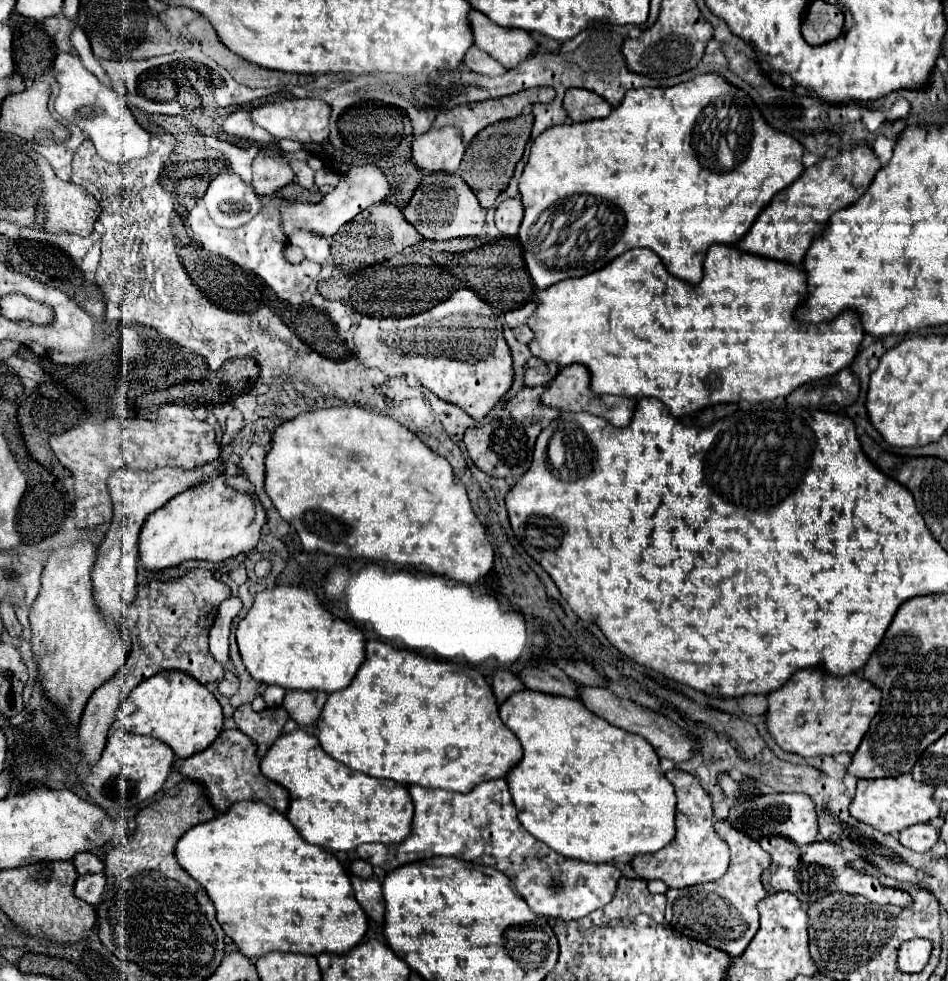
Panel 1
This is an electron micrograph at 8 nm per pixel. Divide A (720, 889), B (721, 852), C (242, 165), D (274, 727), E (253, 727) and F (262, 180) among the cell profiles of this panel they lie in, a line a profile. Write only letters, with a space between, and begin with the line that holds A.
A
B
C
D E
F

